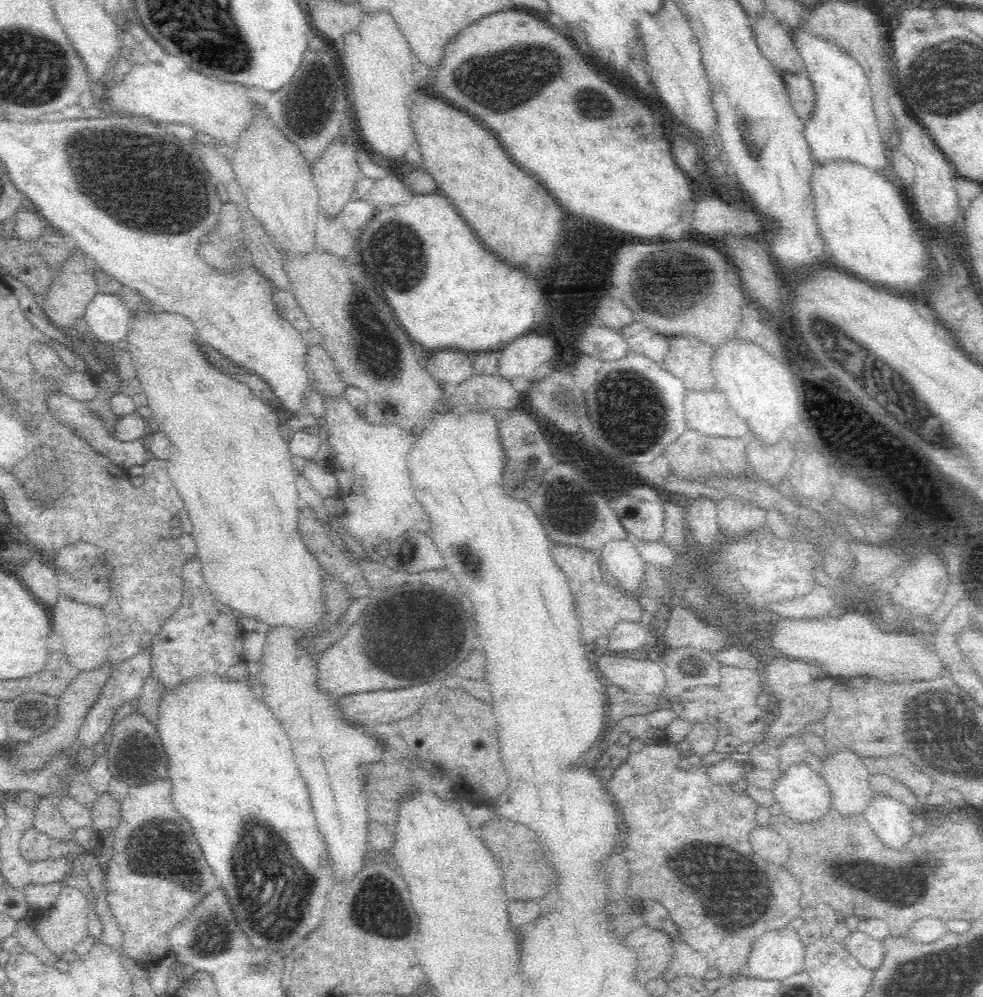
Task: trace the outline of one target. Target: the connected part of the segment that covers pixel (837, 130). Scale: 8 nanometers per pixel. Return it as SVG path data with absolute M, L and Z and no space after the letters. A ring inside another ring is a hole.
M802 25L790 30L794 43L812 80L814 92L818 96L818 112L814 120L804 122L804 136L810 146L811 159L816 162L832 158L850 158L868 168L880 170L889 158L886 144L882 144L881 131L874 116L873 98L868 77L861 64L845 48L831 38L820 38L812 32L804 32ZM810 130L824 130L824 134L808 136Z

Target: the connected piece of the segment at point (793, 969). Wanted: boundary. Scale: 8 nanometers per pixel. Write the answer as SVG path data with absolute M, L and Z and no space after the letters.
M782 928L774 932L764 932L752 946L748 972L754 978L764 980L784 980L798 974L804 964L804 944L798 932L792 928Z

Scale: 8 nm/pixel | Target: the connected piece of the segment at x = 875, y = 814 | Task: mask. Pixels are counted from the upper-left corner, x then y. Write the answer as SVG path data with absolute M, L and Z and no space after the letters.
M876 794L868 808L864 808L864 816L870 824L870 828L876 832L876 836L884 844L892 844L894 848L900 848L906 844L910 836L910 810L886 794Z

